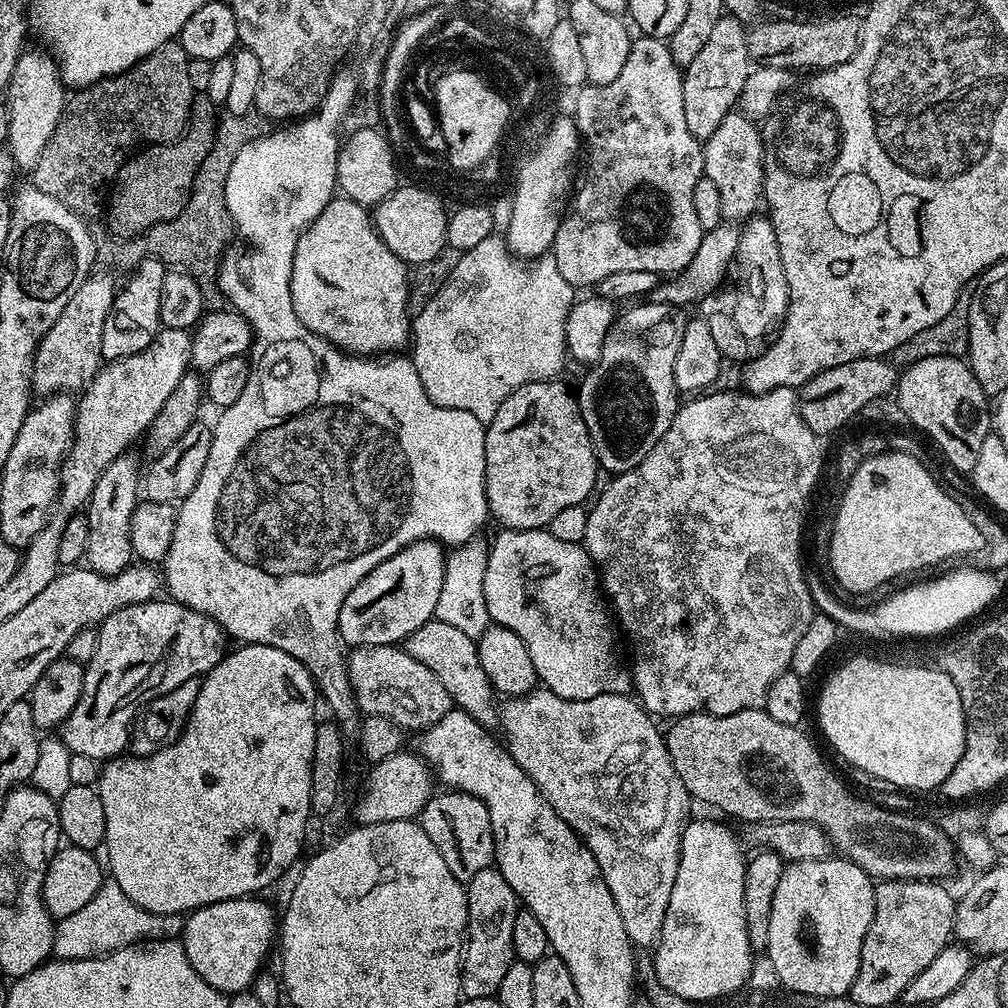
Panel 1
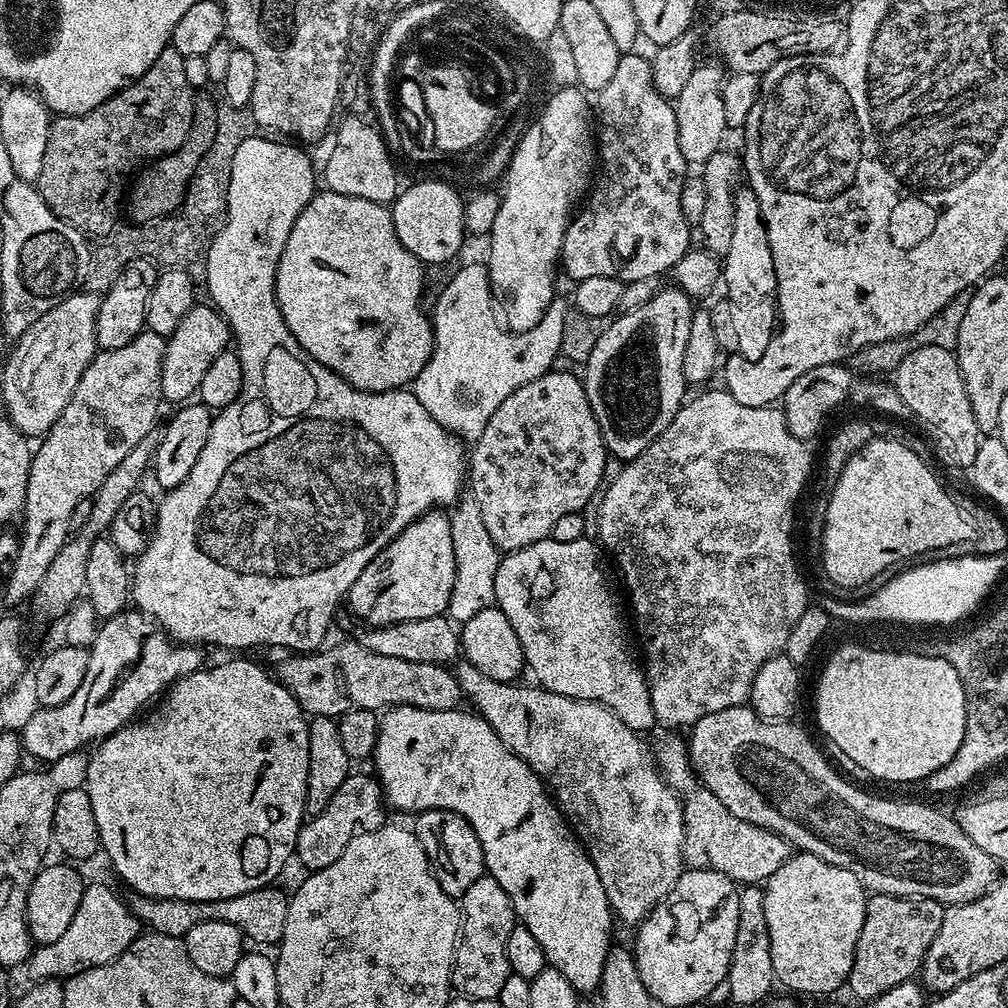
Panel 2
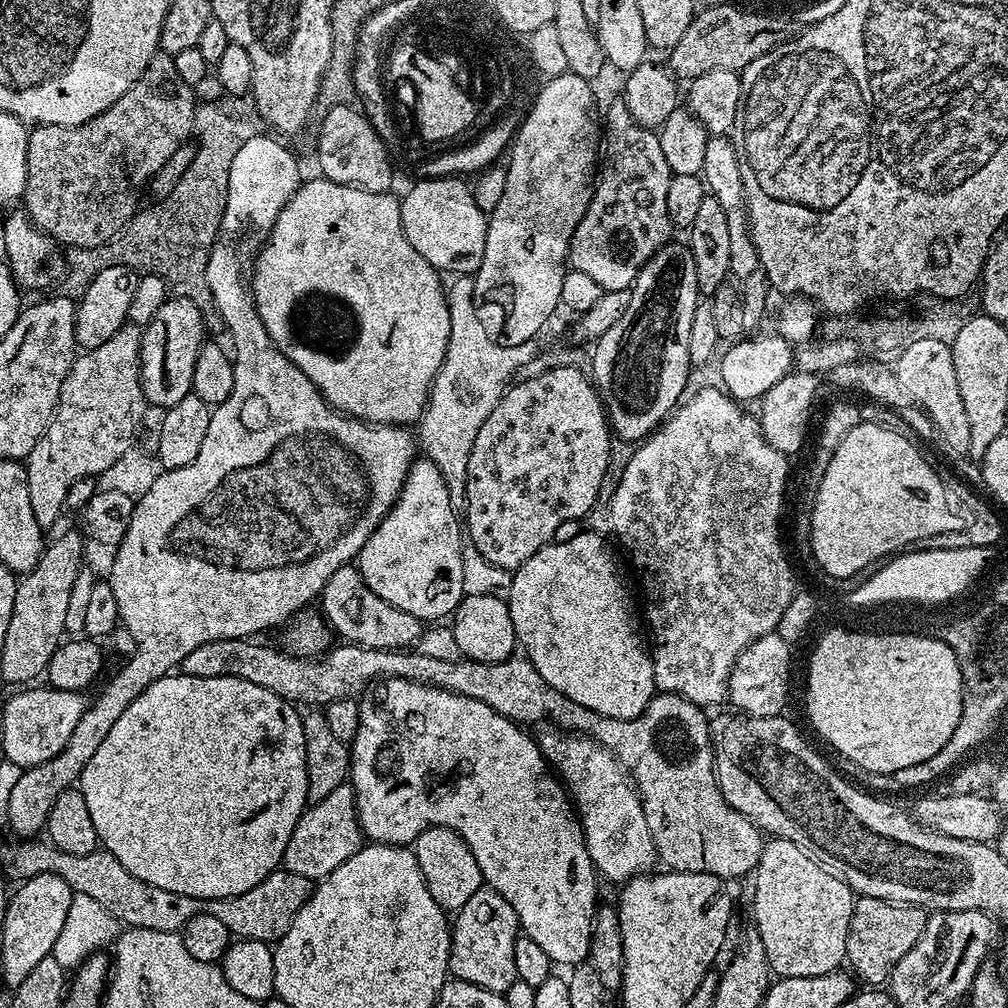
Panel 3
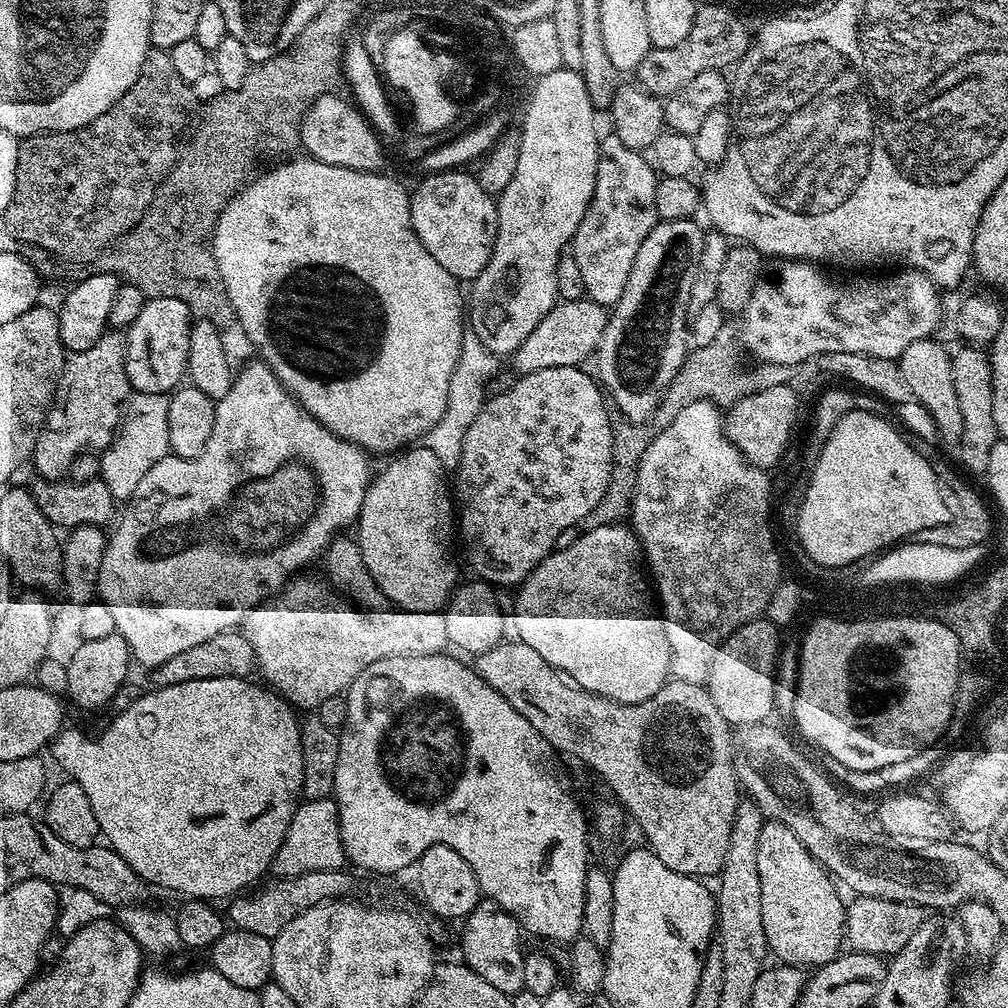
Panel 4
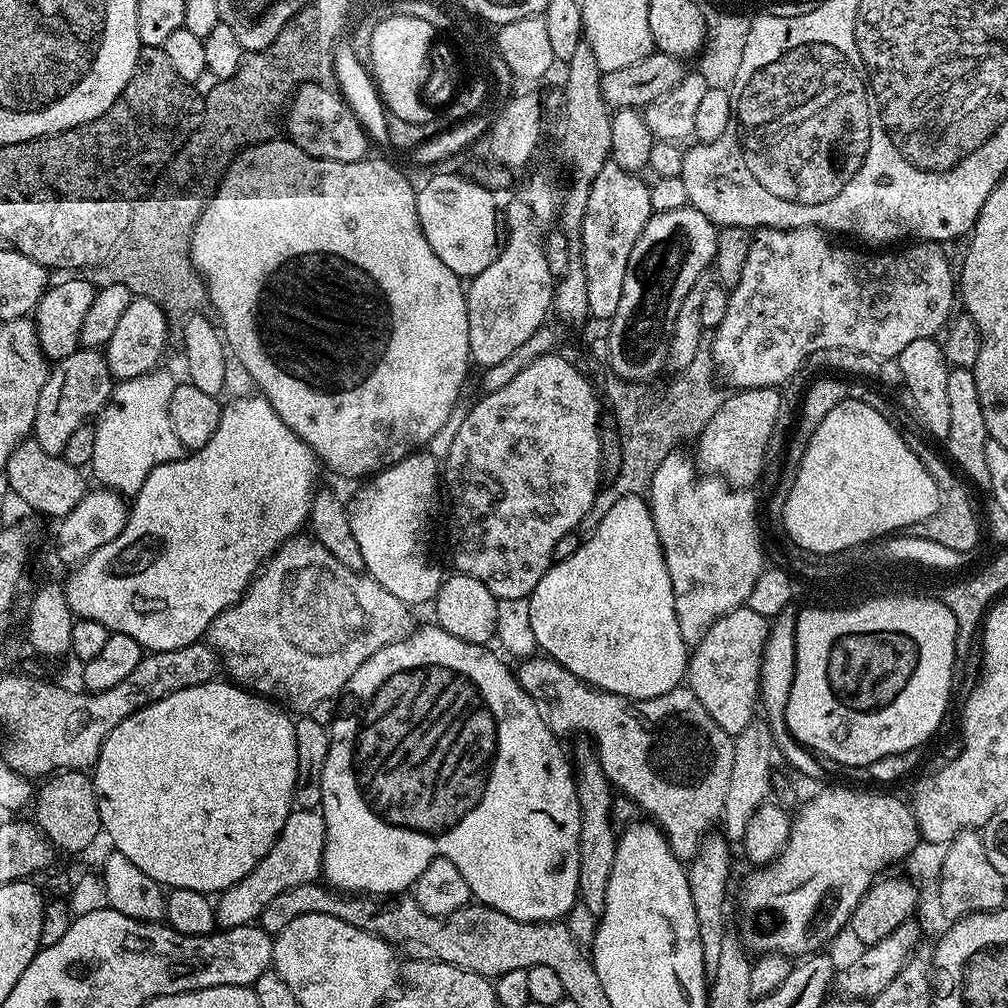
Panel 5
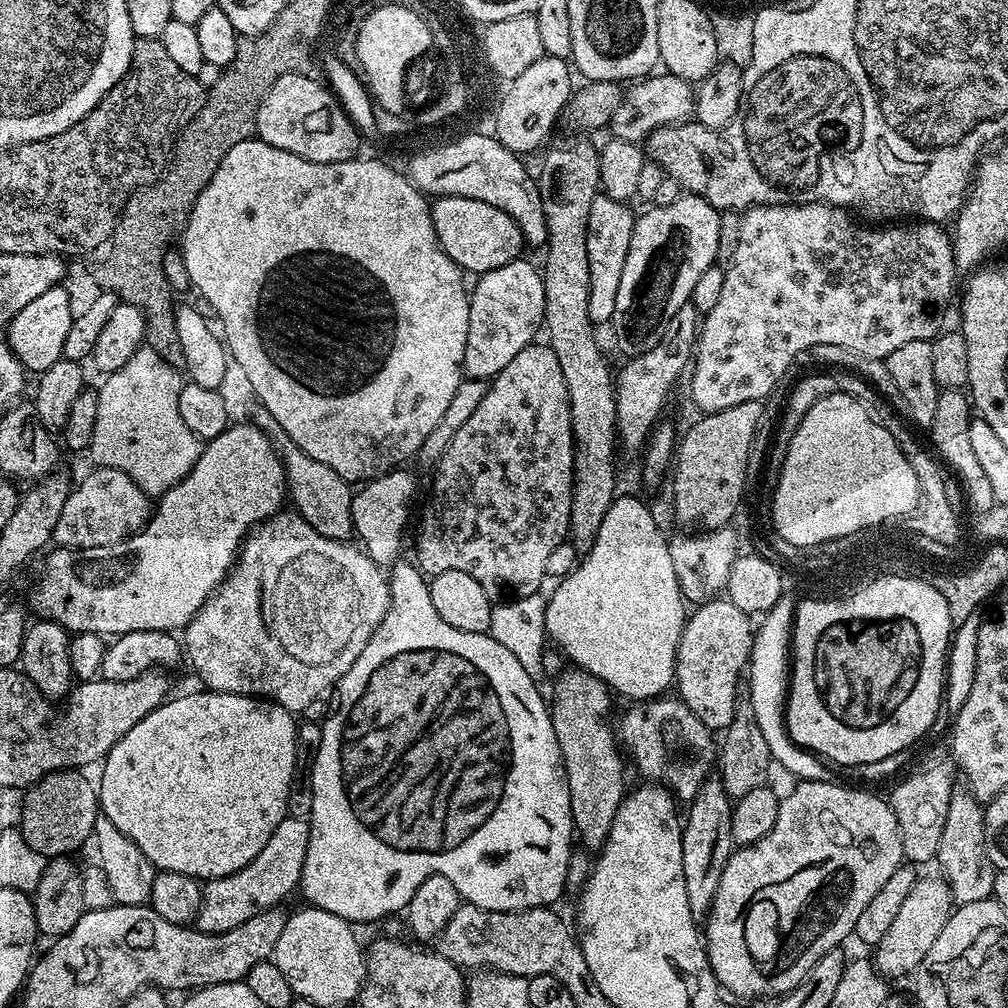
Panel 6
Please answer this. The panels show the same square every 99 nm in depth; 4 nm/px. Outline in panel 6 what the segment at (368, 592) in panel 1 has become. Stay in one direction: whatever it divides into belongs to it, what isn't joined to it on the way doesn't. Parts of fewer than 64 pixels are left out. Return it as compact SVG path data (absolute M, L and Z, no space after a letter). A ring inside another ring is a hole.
M393 470L385 476L361 483L352 498L352 526L359 543L368 556L381 566L388 566L397 559L400 539L408 524L408 503L416 492L416 480L405 470Z

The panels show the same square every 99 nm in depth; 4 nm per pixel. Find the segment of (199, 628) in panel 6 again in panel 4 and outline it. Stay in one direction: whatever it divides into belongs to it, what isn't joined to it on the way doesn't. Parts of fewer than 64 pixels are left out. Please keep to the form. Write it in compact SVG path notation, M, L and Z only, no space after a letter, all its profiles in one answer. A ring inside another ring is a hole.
M297 574L276 593L275 596L265 599L256 607L249 610L245 614L242 621L242 631L246 642L250 644L256 655L256 668L258 672L264 675L263 683L271 688L273 692L284 697L293 709L312 708L308 710L319 709L322 702L326 702L326 698L334 698L335 696L347 693L349 686L354 682L354 678L358 678L358 674L362 674L362 670L366 670L366 666L370 666L374 662L382 662L386 658L406 658L407 656L438 656L441 655L449 647L448 631L446 627L446 618L444 612L437 610L435 612L406 612L403 610L365 610L341 596L327 579L316 576L308 576L309 574Z

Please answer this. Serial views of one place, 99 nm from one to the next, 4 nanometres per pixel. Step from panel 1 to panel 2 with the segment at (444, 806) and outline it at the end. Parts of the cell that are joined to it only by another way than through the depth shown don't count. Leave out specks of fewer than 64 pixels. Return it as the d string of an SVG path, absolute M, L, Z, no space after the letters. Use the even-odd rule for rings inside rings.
M442 808L419 813L415 820L416 837L418 842L424 844L428 860L432 863L432 871L436 873L442 890L446 890L446 894L454 898L464 896L466 890L470 890L470 886L474 886L474 882L478 882L478 878L486 872L482 842L478 840L474 826L457 812Z

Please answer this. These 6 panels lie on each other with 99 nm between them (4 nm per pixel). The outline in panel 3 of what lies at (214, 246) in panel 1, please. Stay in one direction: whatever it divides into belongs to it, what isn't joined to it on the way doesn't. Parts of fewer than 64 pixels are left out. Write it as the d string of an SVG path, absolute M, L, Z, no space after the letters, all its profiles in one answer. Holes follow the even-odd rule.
M220 94L217 100L208 100L199 105L196 109L196 122L194 125L194 143L196 153L190 166L186 166L186 174L178 178L174 190L166 194L166 198L152 202L152 205L141 207L136 215L132 217L119 236L110 238L102 246L97 248L78 248L71 253L72 257L66 260L68 273L64 276L58 288L59 295L68 296L71 300L79 301L84 295L84 291L90 286L90 282L102 270L110 266L126 266L136 269L137 273L149 276L161 276L164 283L175 295L190 298L198 310L202 310L204 315L204 327L209 333L225 331L224 320L220 317L216 308L216 303L212 300L212 290L206 282L206 266L212 254L212 248L218 242L222 229L220 223L226 210L226 198L228 197L228 187L230 186L230 162L234 162L234 154L250 142L250 138L261 135L265 131L266 125L253 102L251 95L230 96Z

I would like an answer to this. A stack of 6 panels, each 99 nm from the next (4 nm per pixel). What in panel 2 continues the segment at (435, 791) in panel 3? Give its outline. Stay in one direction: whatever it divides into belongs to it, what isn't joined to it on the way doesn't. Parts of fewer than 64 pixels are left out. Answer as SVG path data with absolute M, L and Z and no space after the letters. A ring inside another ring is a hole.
M398 704L394 708L389 708L380 716L380 730L376 748L373 750L371 759L376 760L375 775L378 777L380 787L384 790L386 804L389 809L397 808L400 812L412 812L419 814L426 810L442 808L457 812L464 816L478 834L478 840L482 842L484 851L484 867L487 875L493 876L500 883L502 890L510 894L510 902L516 911L516 919L519 923L525 924L538 938L542 950L546 954L549 965L557 968L566 978L576 987L577 993L592 994L599 989L600 979L602 978L602 966L606 966L606 954L614 943L612 937L612 924L614 925L614 913L612 907L608 905L606 890L602 886L602 878L598 878L598 870L594 870L594 862L588 857L588 852L581 844L579 836L576 835L571 824L564 818L564 813L560 811L560 805L556 803L551 791L546 787L540 775L533 770L524 759L518 754L511 752L498 738L498 734L480 717L475 711L453 710L450 712L441 712L440 710L426 710L418 706L409 704Z

